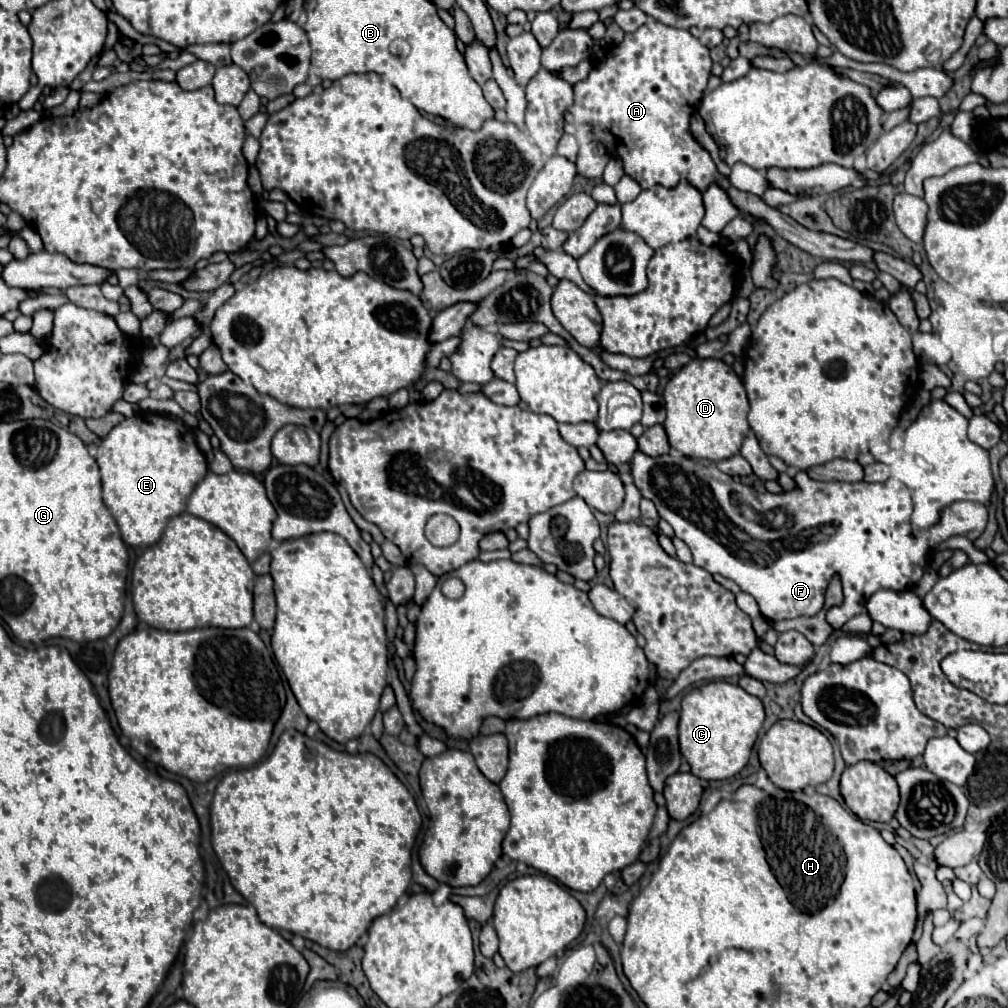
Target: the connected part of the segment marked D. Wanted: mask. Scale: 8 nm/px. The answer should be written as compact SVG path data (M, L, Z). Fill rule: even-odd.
M694 358L664 388L666 420L664 430L674 450L690 458L708 458L714 462L732 458L740 452L744 436L750 432L746 414L748 398L744 384L722 360Z

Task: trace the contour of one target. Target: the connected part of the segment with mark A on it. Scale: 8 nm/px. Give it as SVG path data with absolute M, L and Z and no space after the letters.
M650 18L636 32L624 34L620 44L608 46L604 62L598 66L594 64L586 80L572 84L574 104L568 112L576 122L596 128L596 138L606 148L616 146L616 154L624 164L624 174L636 180L644 190L656 184L674 188L680 180L686 180L696 190L706 192L714 182L728 194L730 202L740 212L764 220L782 238L804 252L826 260L872 262L870 248L834 234L808 230L790 216L768 206L760 196L734 188L730 180L718 172L712 156L690 132L690 116L696 110L696 100L704 96L710 68L710 52L698 38L688 30L672 28Z

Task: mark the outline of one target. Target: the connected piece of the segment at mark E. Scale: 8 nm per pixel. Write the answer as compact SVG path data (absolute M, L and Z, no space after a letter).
M152 412L134 414L114 426L98 444L96 462L102 476L104 504L116 518L128 546L156 544L168 520L186 510L186 498L208 472L194 434L180 420Z

